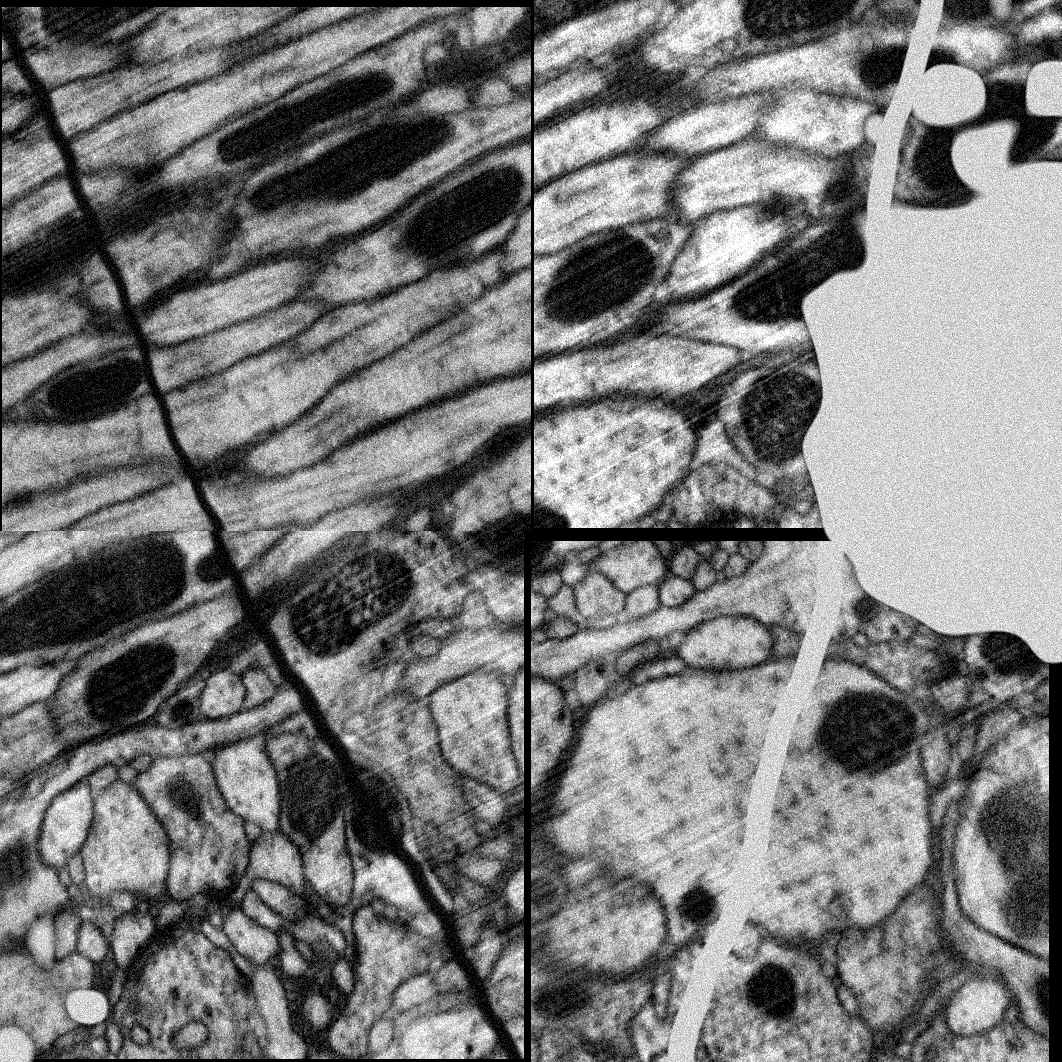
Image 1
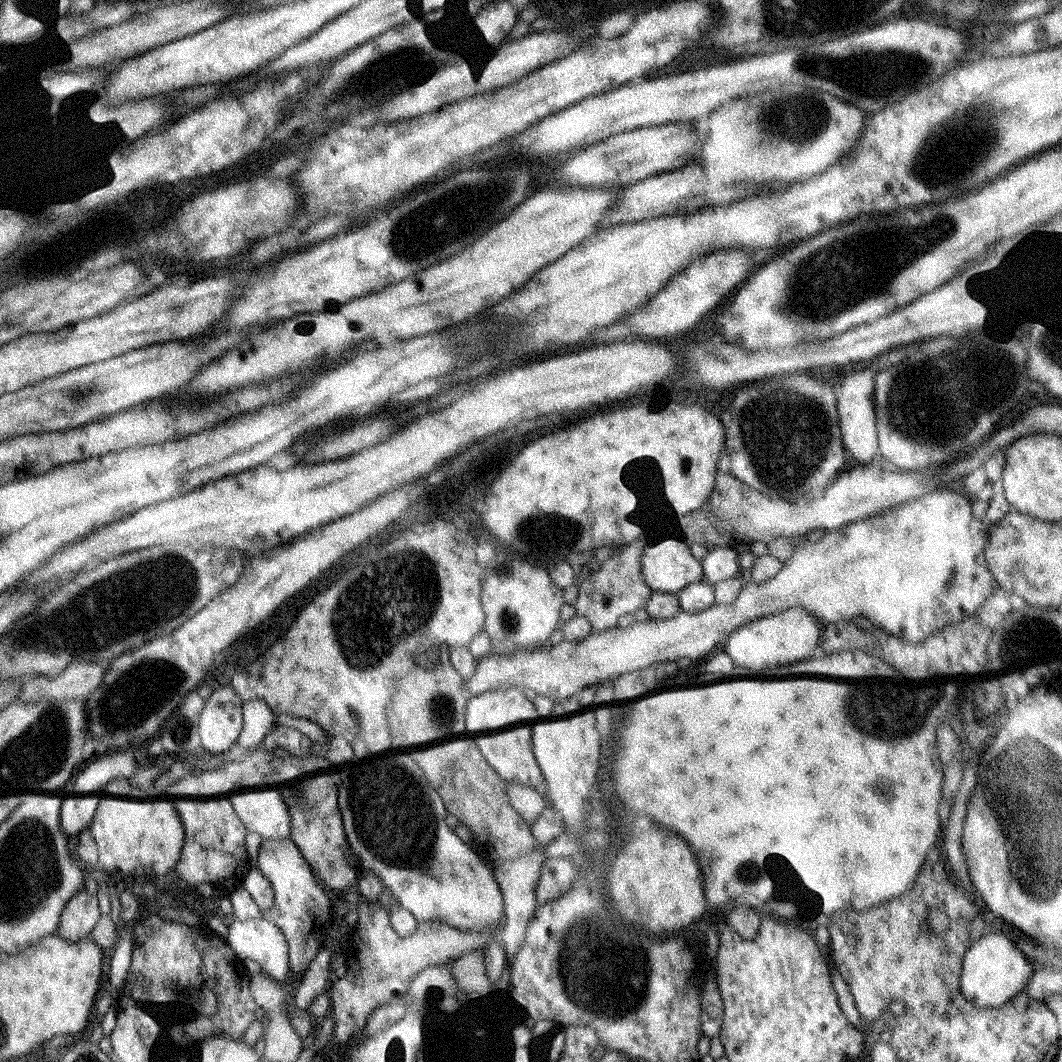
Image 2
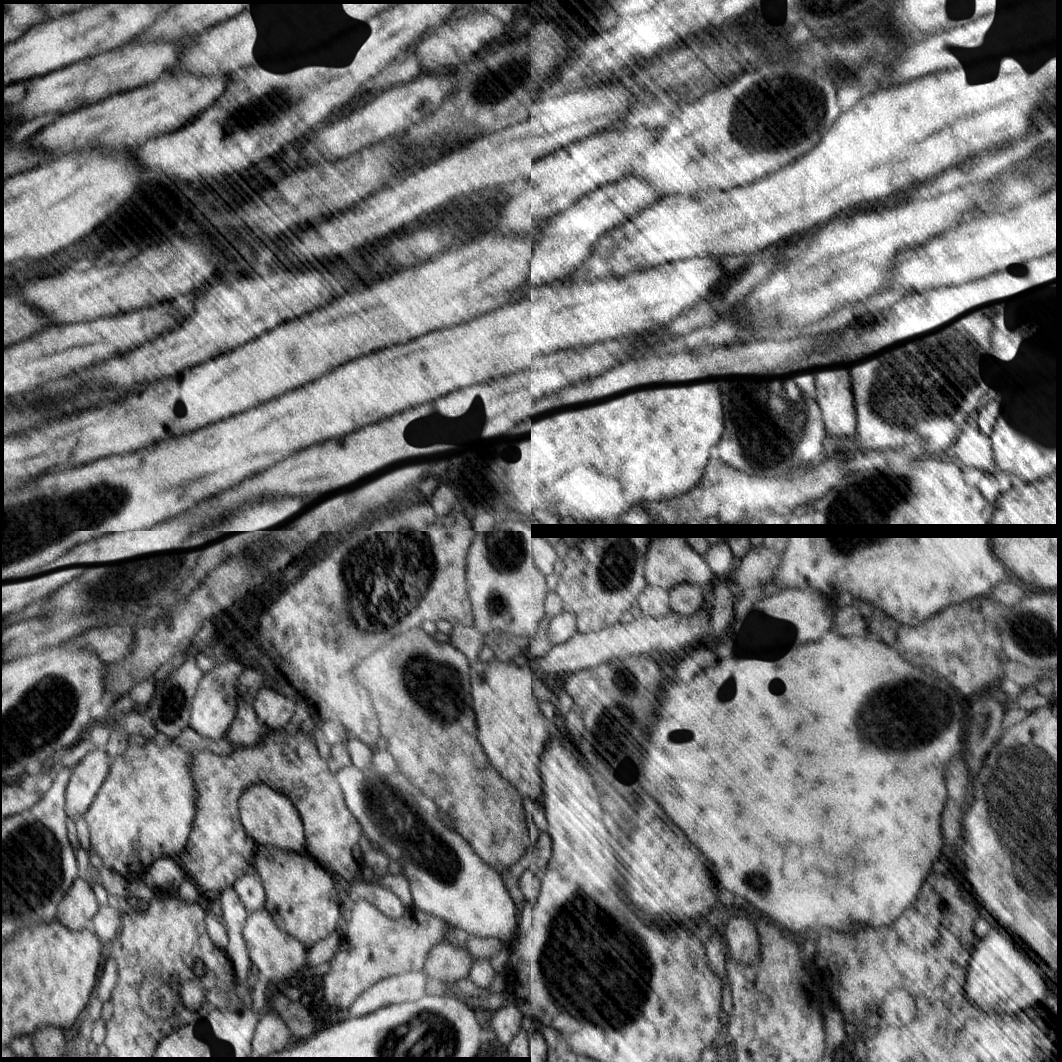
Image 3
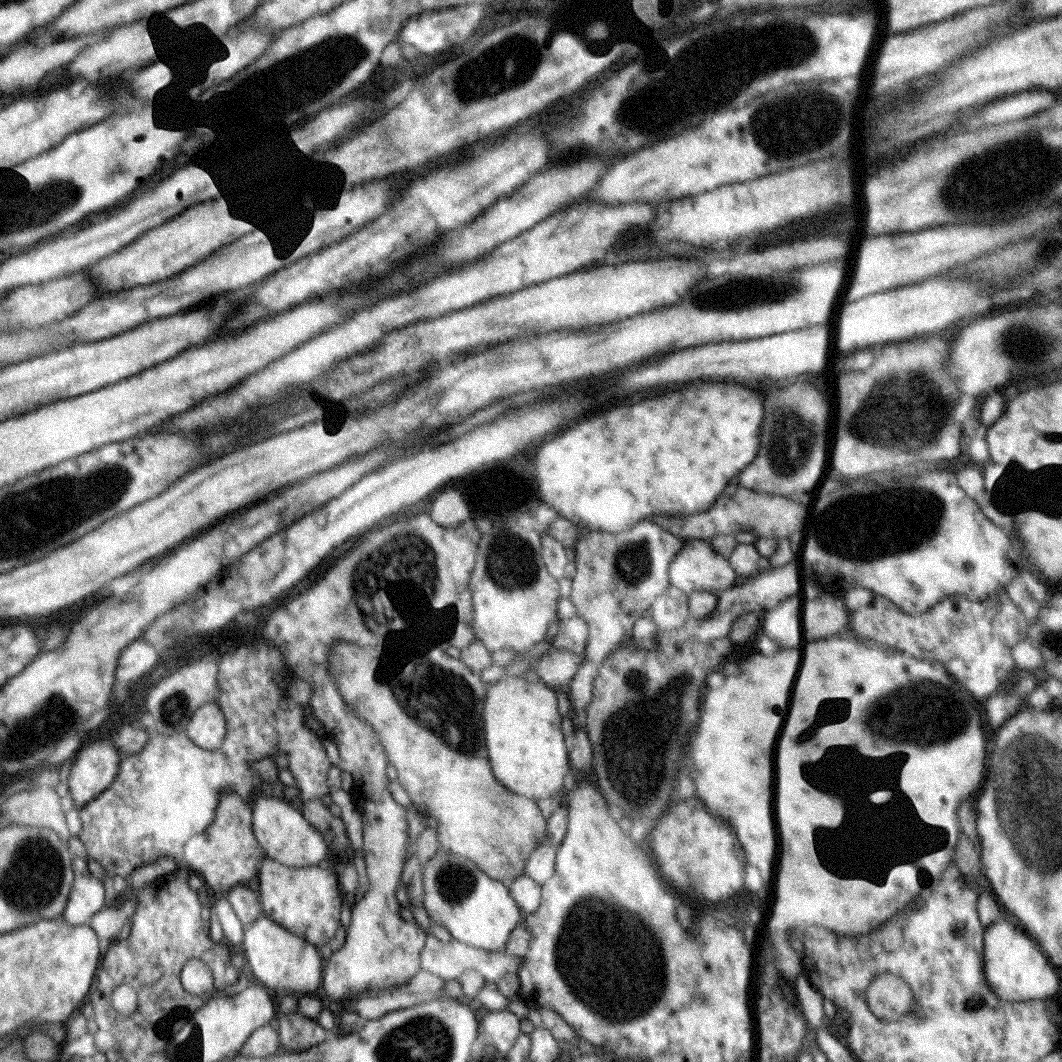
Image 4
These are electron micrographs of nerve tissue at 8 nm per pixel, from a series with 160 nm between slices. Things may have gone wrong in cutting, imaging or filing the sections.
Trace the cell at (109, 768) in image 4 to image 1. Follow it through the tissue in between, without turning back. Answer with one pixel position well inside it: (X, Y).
(67, 826)

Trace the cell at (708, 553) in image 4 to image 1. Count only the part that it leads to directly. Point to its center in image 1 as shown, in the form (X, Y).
(641, 564)

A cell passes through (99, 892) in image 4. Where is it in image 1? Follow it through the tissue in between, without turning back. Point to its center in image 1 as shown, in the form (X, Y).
(62, 941)

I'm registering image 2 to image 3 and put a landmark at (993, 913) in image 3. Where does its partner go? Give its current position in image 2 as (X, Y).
(997, 899)

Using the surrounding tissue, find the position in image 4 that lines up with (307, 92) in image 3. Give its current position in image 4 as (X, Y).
(304, 83)

